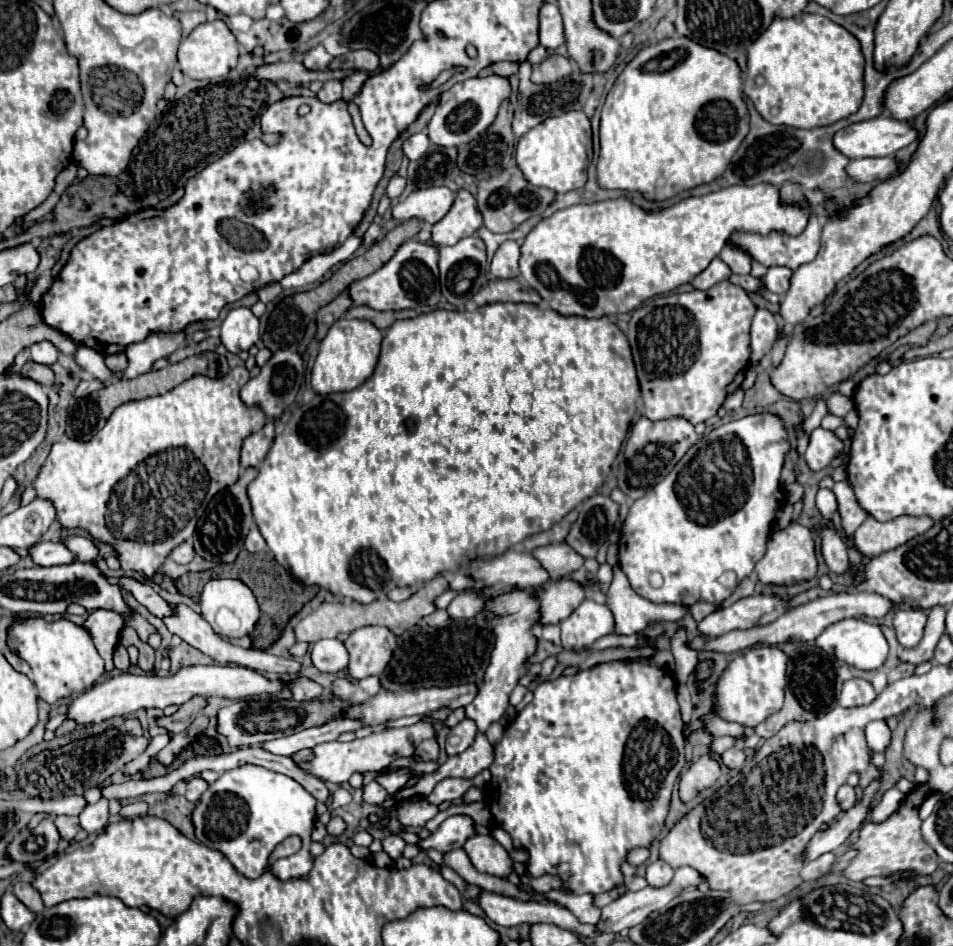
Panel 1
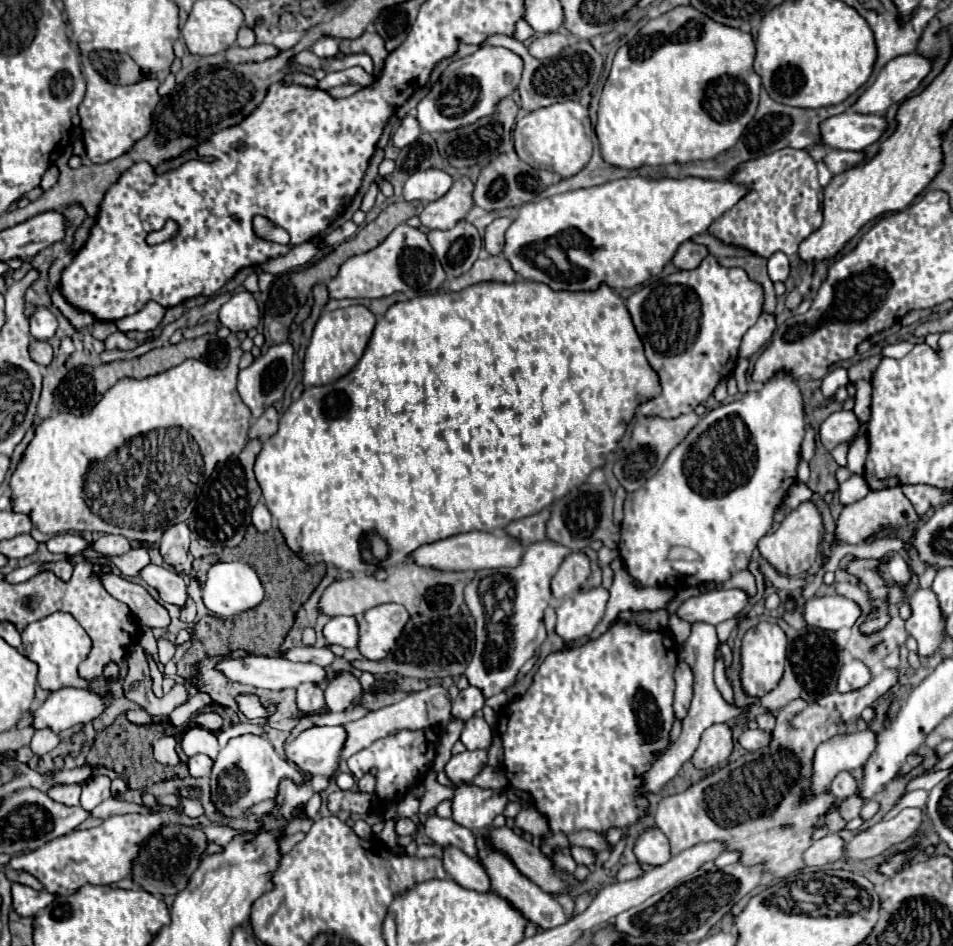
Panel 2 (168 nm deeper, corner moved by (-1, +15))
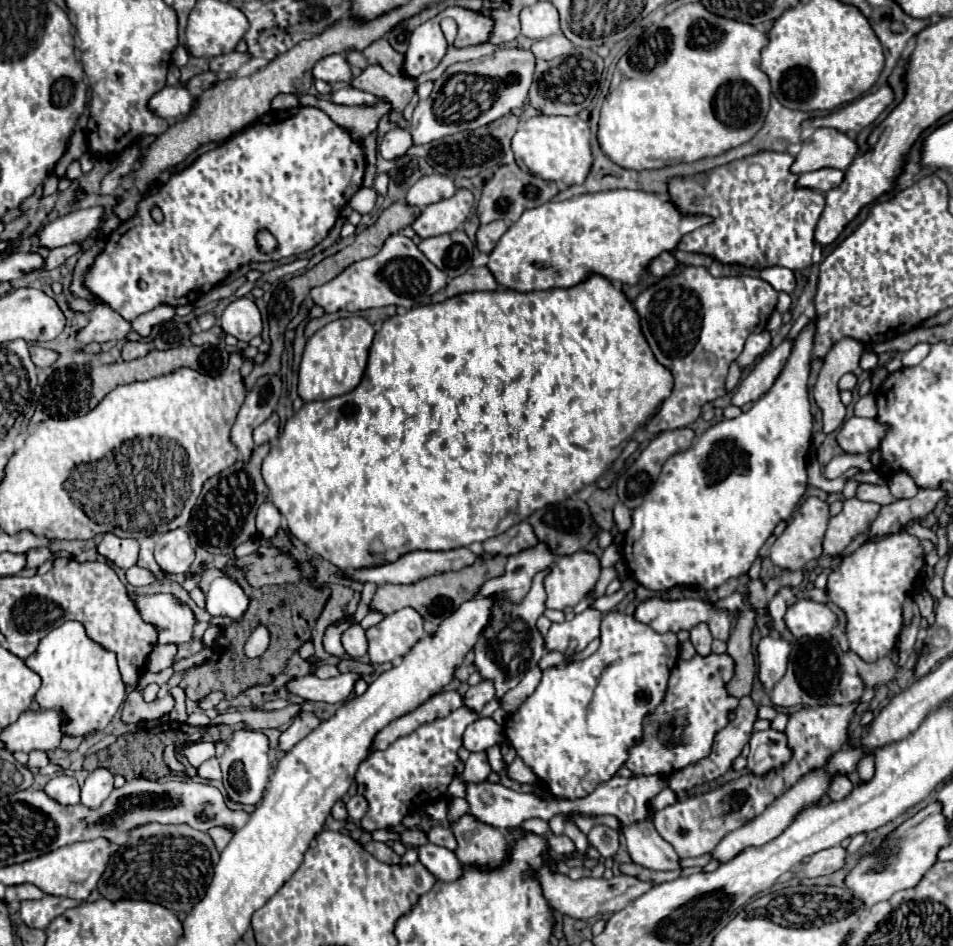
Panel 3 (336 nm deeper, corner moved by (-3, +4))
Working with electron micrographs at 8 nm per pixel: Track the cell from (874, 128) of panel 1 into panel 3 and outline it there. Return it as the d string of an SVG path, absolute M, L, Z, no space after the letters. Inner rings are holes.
M827 127L815 129L815 133L801 143L801 147L801 153L795 157L795 167L791 167L797 175L823 167L845 171L859 155L859 145L855 139Z

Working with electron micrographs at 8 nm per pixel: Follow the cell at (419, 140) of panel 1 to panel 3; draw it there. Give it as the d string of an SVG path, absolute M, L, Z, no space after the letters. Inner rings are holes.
M393 129L381 139L379 153L387 161L395 161L395 159L403 157L411 147L413 147L411 133L407 129Z

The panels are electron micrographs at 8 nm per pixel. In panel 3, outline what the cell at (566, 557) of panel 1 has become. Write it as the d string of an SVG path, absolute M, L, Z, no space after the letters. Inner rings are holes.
M549 567L539 571L531 581L529 593L519 603L515 603L507 597L501 597L501 595L495 597L489 623L485 625L485 629L481 631L479 641L473 647L475 667L481 673L481 679L493 681L497 699L501 699L509 689L517 687L517 683L525 677L525 673L529 669L533 669L545 653L545 637L537 629L537 619L545 611L547 595L545 595L543 581L549 573L551 573Z

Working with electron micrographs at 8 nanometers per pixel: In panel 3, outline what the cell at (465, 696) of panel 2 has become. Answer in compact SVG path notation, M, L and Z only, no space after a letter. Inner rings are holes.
M481 681L479 685L475 687L469 687L469 691L465 693L463 697L463 703L467 709L475 711L475 713L481 713L481 709L495 697L495 689L491 687L491 683L487 681Z

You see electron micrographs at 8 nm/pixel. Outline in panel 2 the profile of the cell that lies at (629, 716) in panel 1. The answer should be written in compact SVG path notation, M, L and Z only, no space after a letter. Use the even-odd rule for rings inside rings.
M615 620L611 624L611 628L601 638L597 638L595 642L589 642L589 644L577 648L577 650L549 654L543 660L543 664L539 666L537 674L533 676L533 684L529 686L529 690L521 698L511 700L507 706L503 706L499 710L499 726L497 726L497 730L499 730L499 736L503 738L503 748L505 748L503 768L505 768L507 780L509 780L511 786L531 792L535 808L549 818L549 826L551 826L553 832L569 834L569 832L583 830L583 828L593 830L593 832L603 832L603 830L607 830L611 826L627 828L627 826L635 824L639 816L643 816L643 812L647 808L647 800L637 794L637 788L641 784L639 776L655 762L655 758L669 744L669 730L671 730L671 726L675 722L675 714L673 714L673 688L675 688L673 672L675 672L677 662L679 662L677 644L675 644L675 640L671 638L669 632L665 632L665 630L651 632L651 630L641 628L637 622Z

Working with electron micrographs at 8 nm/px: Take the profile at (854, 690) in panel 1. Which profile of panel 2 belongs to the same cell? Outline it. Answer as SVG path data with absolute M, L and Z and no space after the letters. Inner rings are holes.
M851 660L843 664L837 680L837 692L851 692L863 688L871 680L869 668L861 660Z

